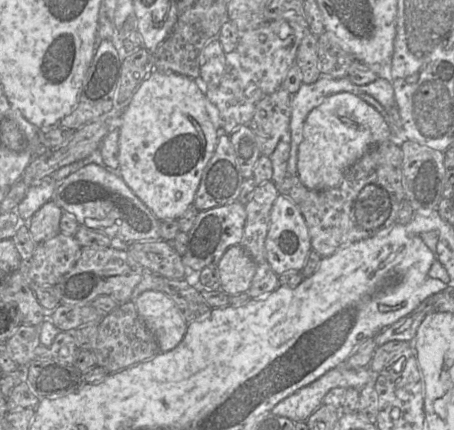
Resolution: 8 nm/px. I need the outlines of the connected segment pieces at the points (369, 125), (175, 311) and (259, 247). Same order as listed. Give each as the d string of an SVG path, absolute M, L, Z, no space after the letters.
M351 92L332 94L313 108L305 120L298 149L299 179L312 190L333 188L369 149L389 139L390 127L375 108Z
M146 290L134 302L139 315L154 333L160 351L168 352L178 346L188 323L174 300L160 290Z
M266 181L256 186L251 200L245 205L246 222L241 245L255 263L267 261L265 239L269 228L271 209L279 194L273 181Z

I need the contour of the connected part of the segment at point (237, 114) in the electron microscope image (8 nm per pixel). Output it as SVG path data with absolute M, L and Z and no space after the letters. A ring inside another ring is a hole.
M236 50L226 57L228 65L220 84L206 89L205 95L219 111L221 130L231 134L239 126L249 125L264 94L239 66Z

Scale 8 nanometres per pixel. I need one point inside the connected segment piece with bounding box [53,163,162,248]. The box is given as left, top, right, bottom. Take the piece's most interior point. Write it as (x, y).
(99, 199)

